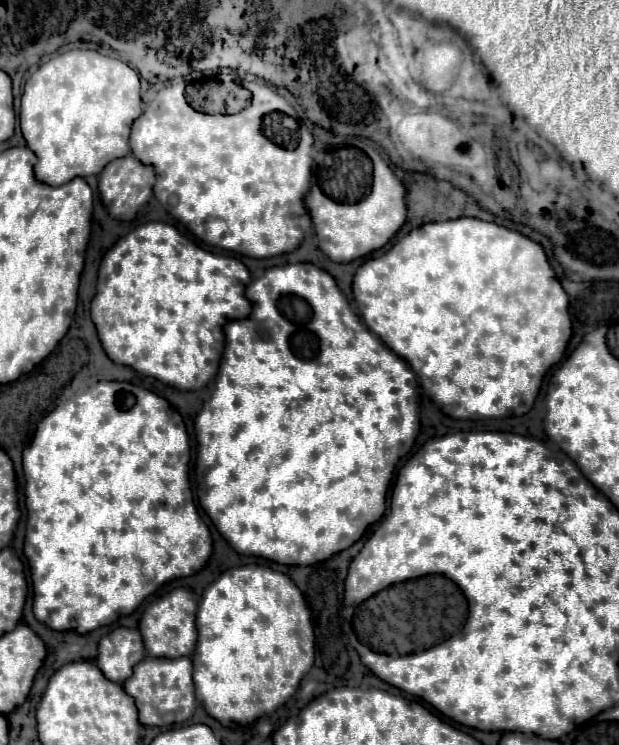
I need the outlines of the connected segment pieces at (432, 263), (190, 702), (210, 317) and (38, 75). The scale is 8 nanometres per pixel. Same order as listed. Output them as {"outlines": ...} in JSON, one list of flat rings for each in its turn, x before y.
{"outlines":[[[461,217,461,219,453,219,453,221,441,221,441,223,427,223,419,229,413,229,409,235,405,235,401,241,397,241,391,247,391,251,363,263,353,277,351,289,353,289,357,309,359,309,359,317,369,327,369,331,379,335,381,341,395,355,401,355,401,359,405,359,411,365,421,387,441,407,441,411,453,419,479,421,479,419,489,419,489,417,525,415,535,403,543,375,547,373,547,369,551,365,555,365,563,357,567,341,571,337,571,319,569,319,569,311,567,311,569,299,567,299,561,283,555,279,555,273,549,267,541,245,533,243,531,239,527,239,515,231,509,231,509,235,505,235,505,227,499,227,499,225,487,223,487,221,479,221,479,219,471,219,471,217]],[[189,657,179,659,143,659,133,675,123,683,127,695,135,699,139,711,139,723,145,727,171,727,185,723,195,711,195,693,193,693,193,665]],[[147,223,120,238,105,253,97,293,91,301,91,321,97,327,99,341,113,363,133,367,137,373,155,377,181,391,197,391,207,385,219,365,225,349,223,327,235,319,247,319,251,305,245,299,249,271,229,255,201,249,167,223]],[[73,49,39,65,39,69,25,83,19,113,21,133,27,141,27,147,37,155,37,163,33,167,37,181,59,187,75,177,85,179,89,175,99,175,109,161,121,159,129,153,131,125,139,115,139,75,127,63,99,55,97,51]]]}

